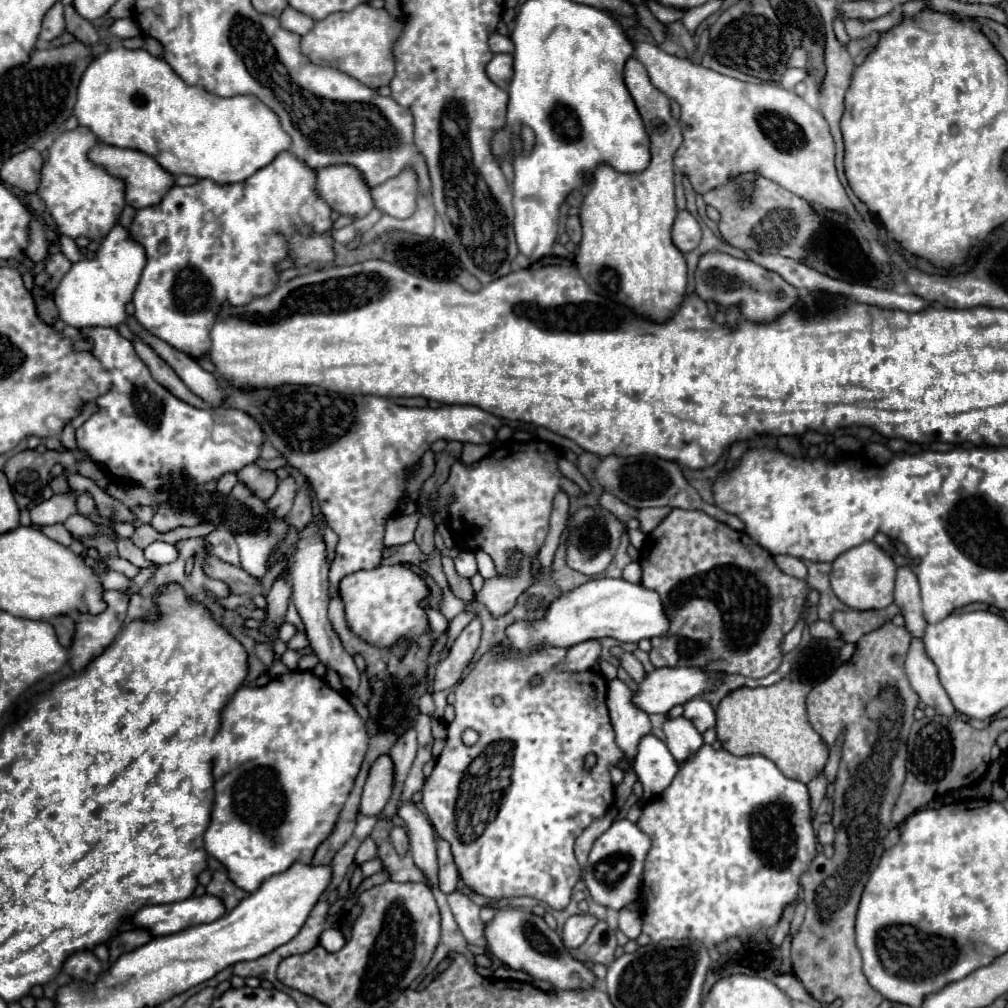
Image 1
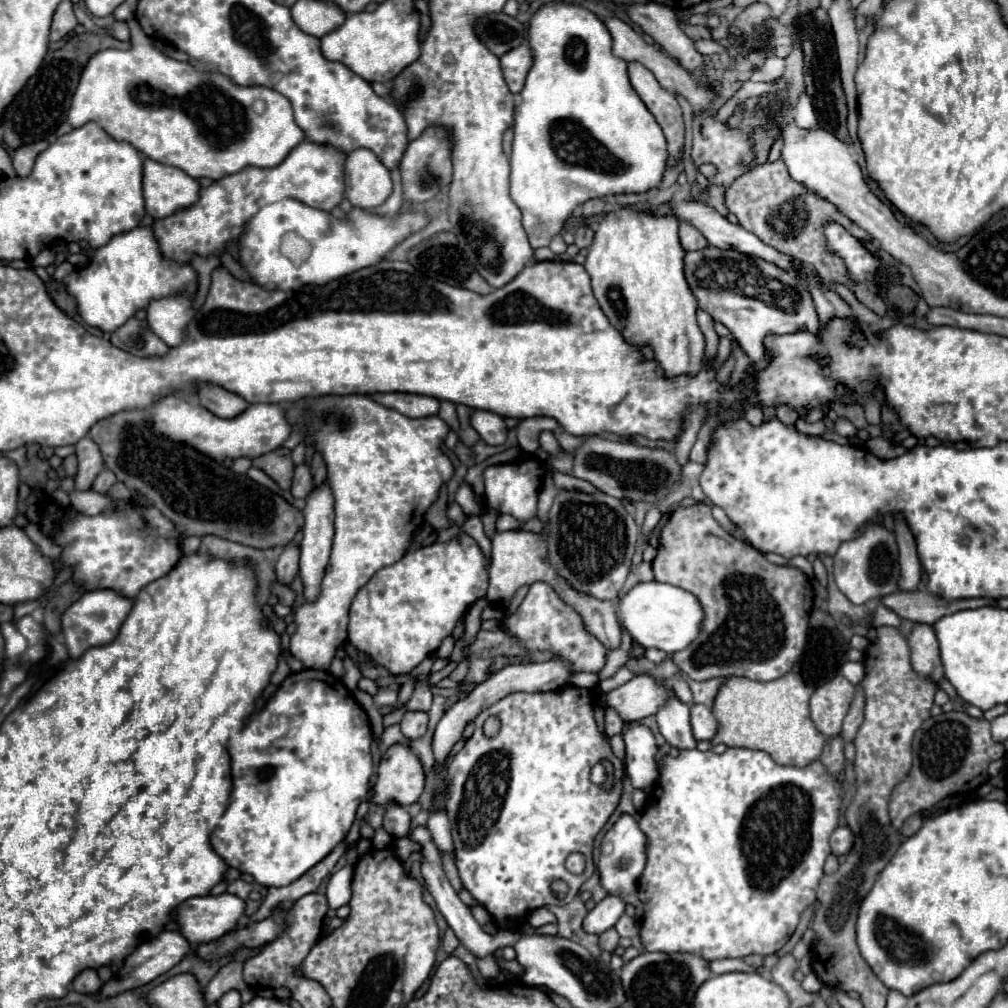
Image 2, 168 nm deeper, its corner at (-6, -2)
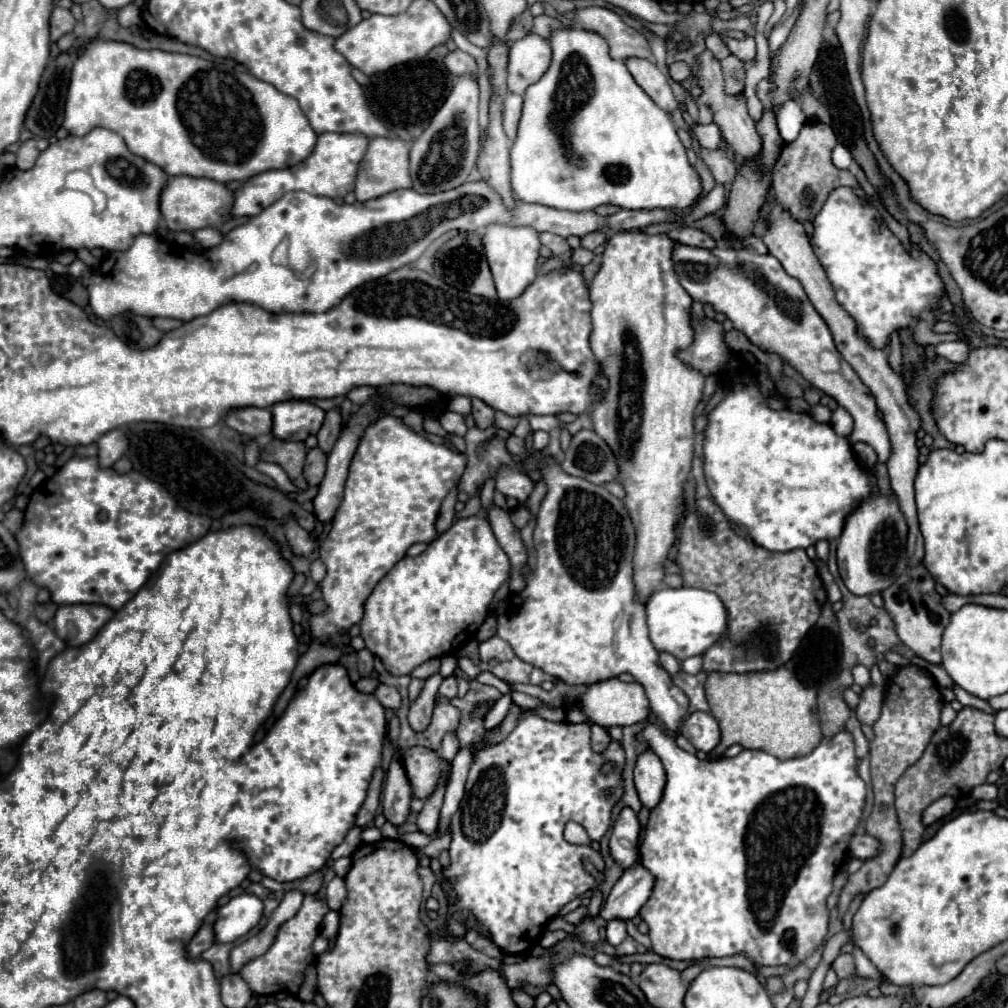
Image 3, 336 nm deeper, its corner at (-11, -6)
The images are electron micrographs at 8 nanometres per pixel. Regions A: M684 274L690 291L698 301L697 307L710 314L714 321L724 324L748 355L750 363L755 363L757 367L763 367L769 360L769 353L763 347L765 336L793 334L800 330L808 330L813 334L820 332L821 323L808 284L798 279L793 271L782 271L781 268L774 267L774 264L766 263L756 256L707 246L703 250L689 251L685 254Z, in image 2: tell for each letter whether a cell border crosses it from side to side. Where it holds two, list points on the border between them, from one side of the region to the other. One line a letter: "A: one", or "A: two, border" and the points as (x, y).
A: one

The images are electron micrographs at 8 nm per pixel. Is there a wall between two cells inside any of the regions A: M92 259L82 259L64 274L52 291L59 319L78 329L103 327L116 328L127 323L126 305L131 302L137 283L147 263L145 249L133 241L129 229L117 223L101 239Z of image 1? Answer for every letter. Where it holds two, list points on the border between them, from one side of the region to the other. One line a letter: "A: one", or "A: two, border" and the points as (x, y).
A: one

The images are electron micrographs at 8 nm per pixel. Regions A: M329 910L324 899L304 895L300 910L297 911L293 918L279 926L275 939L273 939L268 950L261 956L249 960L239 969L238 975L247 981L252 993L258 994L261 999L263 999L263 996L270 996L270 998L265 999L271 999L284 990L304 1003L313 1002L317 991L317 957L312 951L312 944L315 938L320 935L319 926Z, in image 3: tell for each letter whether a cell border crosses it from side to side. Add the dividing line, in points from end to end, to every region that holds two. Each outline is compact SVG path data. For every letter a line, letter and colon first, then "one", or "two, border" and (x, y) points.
A: one

